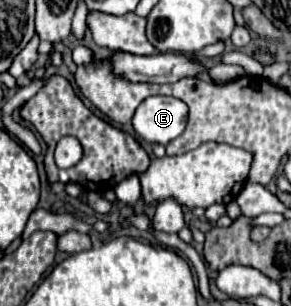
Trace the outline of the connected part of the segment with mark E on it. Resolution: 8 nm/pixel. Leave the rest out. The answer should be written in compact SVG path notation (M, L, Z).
M149 96L133 114L133 130L151 144L169 144L187 124L187 104L173 96Z

